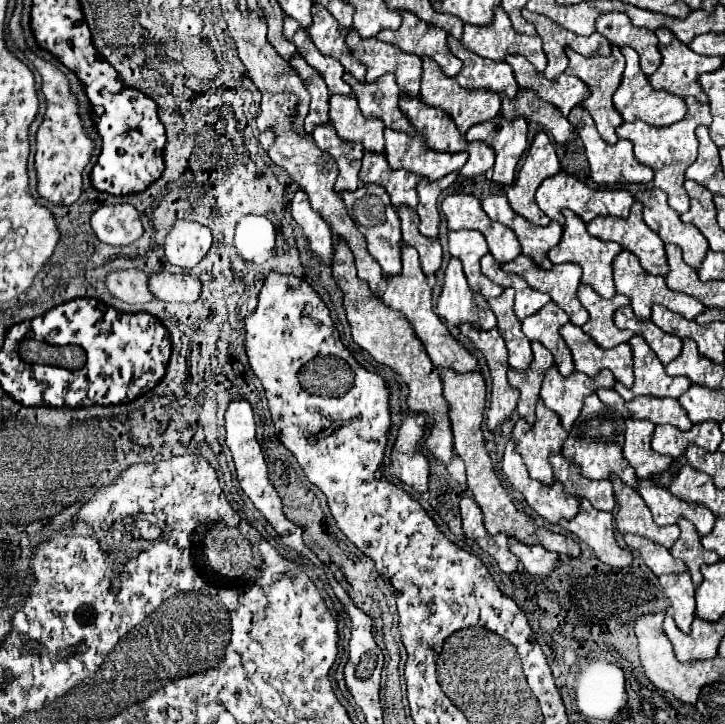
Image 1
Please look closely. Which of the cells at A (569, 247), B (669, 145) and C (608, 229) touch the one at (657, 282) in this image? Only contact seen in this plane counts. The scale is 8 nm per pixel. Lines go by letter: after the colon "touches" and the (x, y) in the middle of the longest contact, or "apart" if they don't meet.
A: touches (613, 271)
B: apart
C: touches (641, 263)

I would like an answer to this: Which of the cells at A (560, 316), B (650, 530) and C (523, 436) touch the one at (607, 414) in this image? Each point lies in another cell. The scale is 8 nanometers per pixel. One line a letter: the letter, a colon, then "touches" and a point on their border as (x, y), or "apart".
A: apart
B: touches (621, 480)
C: touches (563, 441)

